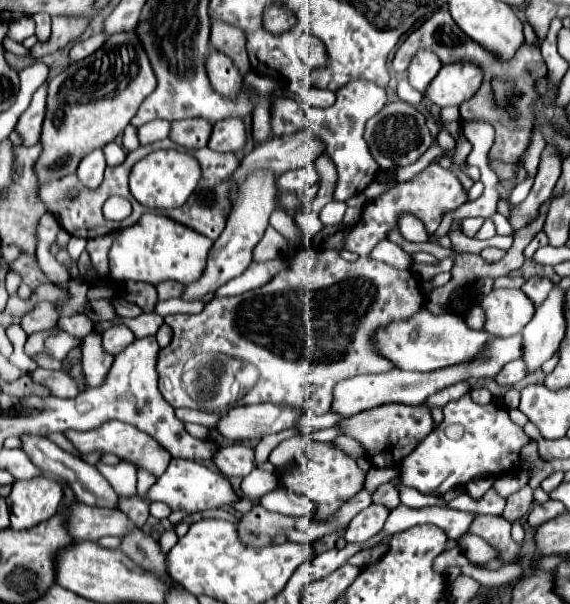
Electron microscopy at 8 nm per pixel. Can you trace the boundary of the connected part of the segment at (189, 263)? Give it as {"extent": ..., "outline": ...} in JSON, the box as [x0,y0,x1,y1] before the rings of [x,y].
{"extent":[108,213,212,283],"outline":[[[146,213],[140,217],[140,233],[128,233],[126,229],[116,233],[116,243],[112,243],[108,251],[108,265],[114,279],[124,281],[144,281],[144,283],[160,283],[160,281],[180,281],[194,283],[204,273],[204,263],[208,251],[212,249],[212,239],[206,235],[170,219],[164,215]]]}

